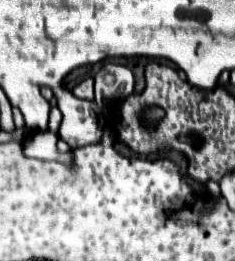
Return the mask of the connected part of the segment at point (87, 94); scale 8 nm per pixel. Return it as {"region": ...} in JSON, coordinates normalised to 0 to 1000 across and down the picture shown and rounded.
{"region":[[[379,295],[353,307],[353,314],[345,314],[345,322],[336,322],[336,330],[328,330],[319,345],[311,345],[311,360],[319,360],[328,375],[353,375],[353,383],[396,387],[400,383],[400,303]]]}

